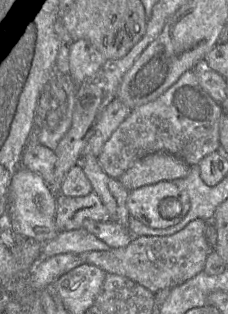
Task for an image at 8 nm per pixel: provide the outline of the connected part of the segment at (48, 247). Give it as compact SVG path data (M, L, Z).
M84 228L59 232L59 234L49 242L42 244L41 259L58 254L74 253L80 255L90 251L106 251L110 247L89 233Z

